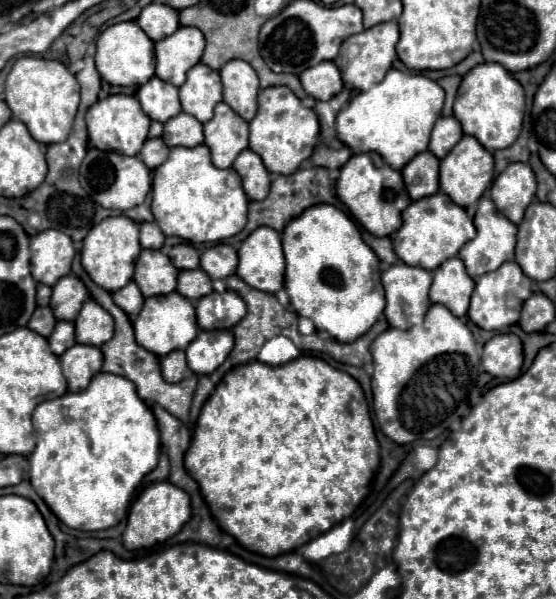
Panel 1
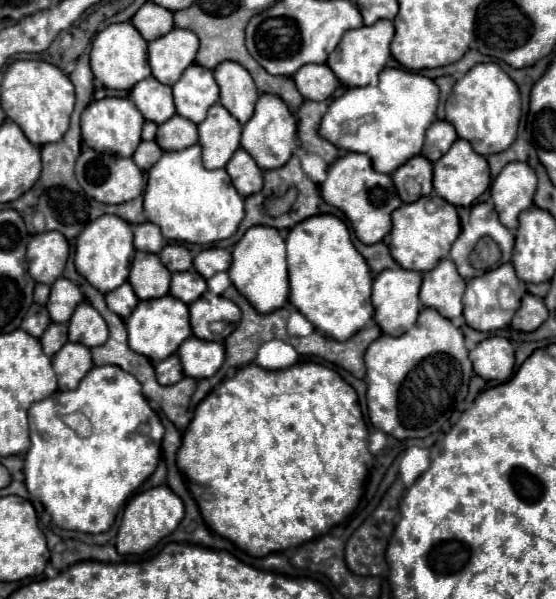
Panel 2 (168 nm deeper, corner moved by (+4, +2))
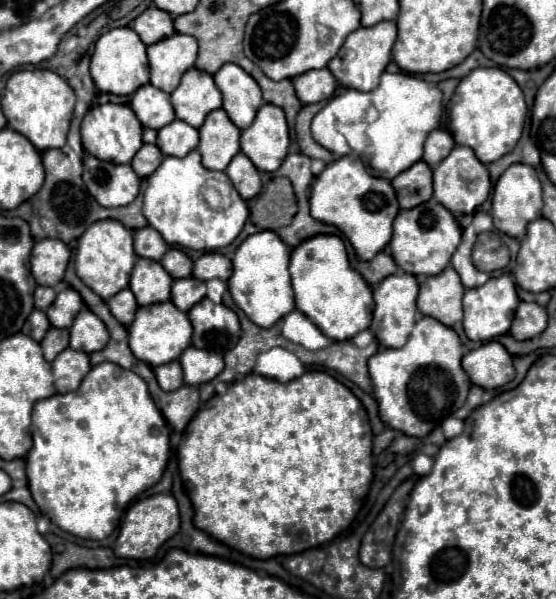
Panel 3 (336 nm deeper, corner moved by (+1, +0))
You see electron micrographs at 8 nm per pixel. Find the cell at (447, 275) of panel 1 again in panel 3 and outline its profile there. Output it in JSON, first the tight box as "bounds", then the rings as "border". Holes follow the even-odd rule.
{"bounds":[418,266,464,326],"border":[[[448,266],[442,274],[428,276],[420,284],[418,310],[424,316],[432,316],[442,324],[452,326],[462,320],[462,296],[464,286],[458,272]]]}

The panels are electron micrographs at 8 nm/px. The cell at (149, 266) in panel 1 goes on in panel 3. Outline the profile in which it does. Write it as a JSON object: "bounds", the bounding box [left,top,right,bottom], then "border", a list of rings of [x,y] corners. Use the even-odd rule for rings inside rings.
{"bounds":[130,258,172,306],"border":[[[138,258],[130,276],[130,290],[134,292],[140,306],[150,306],[154,302],[170,300],[172,278],[166,274],[160,262]]]}

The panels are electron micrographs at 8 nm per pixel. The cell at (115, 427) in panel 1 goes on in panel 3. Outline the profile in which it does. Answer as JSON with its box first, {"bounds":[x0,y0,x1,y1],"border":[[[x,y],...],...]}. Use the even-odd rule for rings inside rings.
{"bounds":[26,362,170,540],"border":[[[112,362],[94,366],[78,390],[36,402],[32,410],[32,440],[34,446],[26,456],[26,476],[34,502],[58,528],[88,540],[104,540],[114,532],[130,500],[162,478],[170,454],[166,420],[150,398],[146,382]]]}

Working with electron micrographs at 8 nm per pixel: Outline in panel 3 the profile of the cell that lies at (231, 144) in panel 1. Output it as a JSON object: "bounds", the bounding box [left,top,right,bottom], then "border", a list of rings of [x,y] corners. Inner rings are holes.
{"bounds":[198,108,240,170],"border":[[[222,108],[206,116],[200,128],[198,152],[208,170],[226,170],[230,160],[240,152],[240,130]]]}

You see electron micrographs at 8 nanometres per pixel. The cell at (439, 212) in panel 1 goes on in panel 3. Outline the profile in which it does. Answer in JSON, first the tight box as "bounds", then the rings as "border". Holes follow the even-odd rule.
{"bounds":[390,198,460,274],"border":[[[430,198],[428,202],[412,208],[400,210],[398,218],[394,220],[394,236],[390,240],[390,252],[394,262],[408,274],[440,274],[460,244],[460,226],[438,200]]]}

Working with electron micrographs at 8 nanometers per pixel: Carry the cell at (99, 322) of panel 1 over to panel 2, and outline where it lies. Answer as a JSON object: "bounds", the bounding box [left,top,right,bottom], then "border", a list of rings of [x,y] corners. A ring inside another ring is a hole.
{"bounds":[69,302,107,348],"border":[[[81,302],[69,320],[69,342],[79,342],[87,348],[93,348],[105,344],[105,340],[107,340],[105,320],[99,316],[99,312],[95,312],[95,308],[91,308],[91,304]]]}

